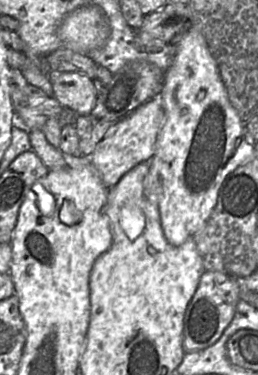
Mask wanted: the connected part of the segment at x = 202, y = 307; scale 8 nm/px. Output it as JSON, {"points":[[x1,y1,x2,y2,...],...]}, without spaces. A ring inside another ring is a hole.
{"points":[[205,271,184,316,185,353,200,351,216,343,233,320,239,300,240,284,237,278,218,271]]}

